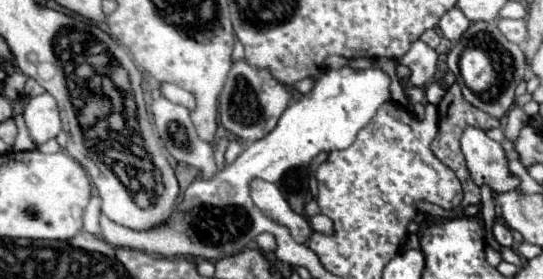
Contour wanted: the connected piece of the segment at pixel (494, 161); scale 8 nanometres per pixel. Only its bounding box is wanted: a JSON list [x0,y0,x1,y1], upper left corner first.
[461,128,521,192]

